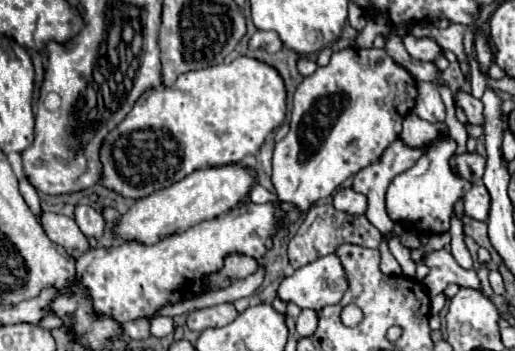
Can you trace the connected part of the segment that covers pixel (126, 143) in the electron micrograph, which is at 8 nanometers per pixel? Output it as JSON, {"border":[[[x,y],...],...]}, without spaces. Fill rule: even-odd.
{"border":[[[240,56],[232,64],[218,64],[202,70],[190,70],[178,76],[174,88],[156,86],[146,90],[130,114],[104,138],[100,146],[102,178],[100,184],[124,198],[144,198],[162,190],[198,168],[216,168],[238,164],[244,156],[256,154],[264,138],[282,124],[286,116],[286,90],[278,72],[254,58]]]}

